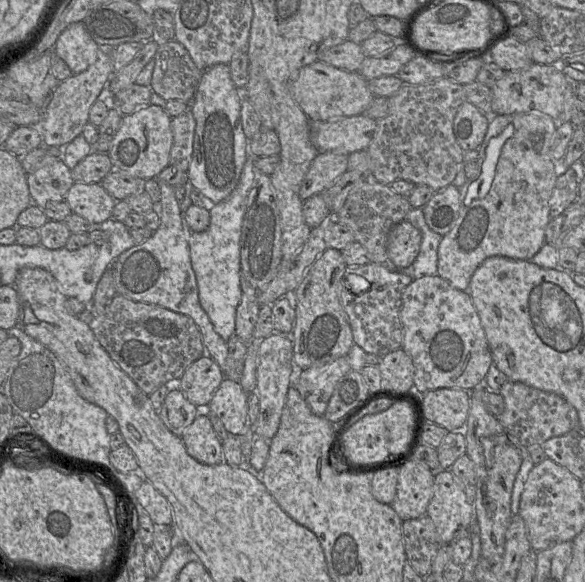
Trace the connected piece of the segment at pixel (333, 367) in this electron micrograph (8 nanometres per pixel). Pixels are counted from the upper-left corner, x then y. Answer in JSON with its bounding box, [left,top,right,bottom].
[292,355,350,416]

